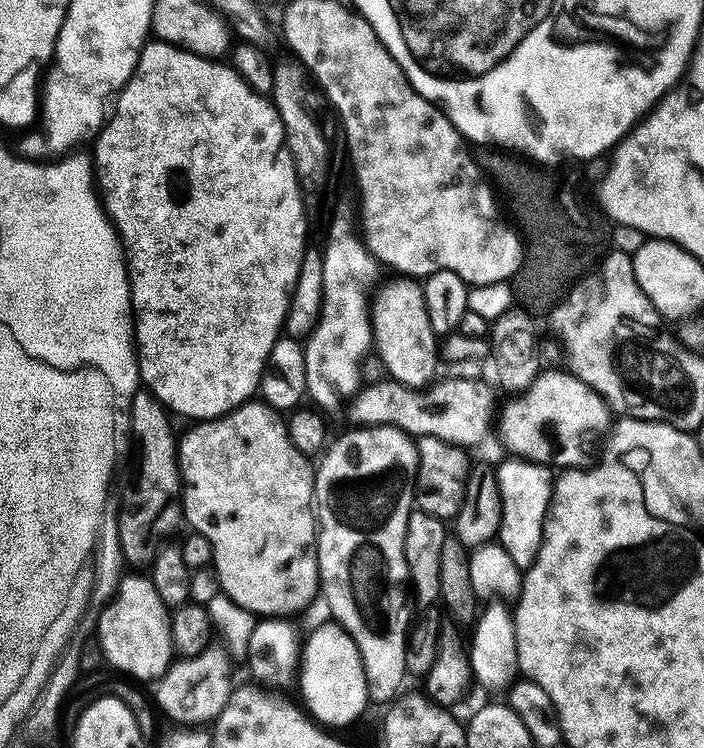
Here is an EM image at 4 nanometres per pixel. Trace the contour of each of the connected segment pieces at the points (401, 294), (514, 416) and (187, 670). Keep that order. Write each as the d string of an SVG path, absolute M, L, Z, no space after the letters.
M398 276L395 277L396 280L390 281L386 286L382 287L380 292L375 296L373 296L371 304L370 304L370 319L371 319L371 337L374 345L374 350L378 352L383 364L386 366L388 372L387 375L394 380L399 381L400 384L404 384L408 387L419 388L425 387L430 384L437 373L437 366L440 362L438 357L438 337L434 332L433 328L430 326L429 314L426 313L425 306L425 296L423 285L414 278Z
M567 370L541 371L533 384L511 398L498 412L500 440L508 451L505 453L521 460L552 465L560 470L575 468L583 465L592 451L597 451L595 440L599 441L610 428L610 409L604 399Z
M209 646L201 656L177 659L168 672L155 681L154 704L176 724L211 725L222 714L234 687L229 657L223 647Z

